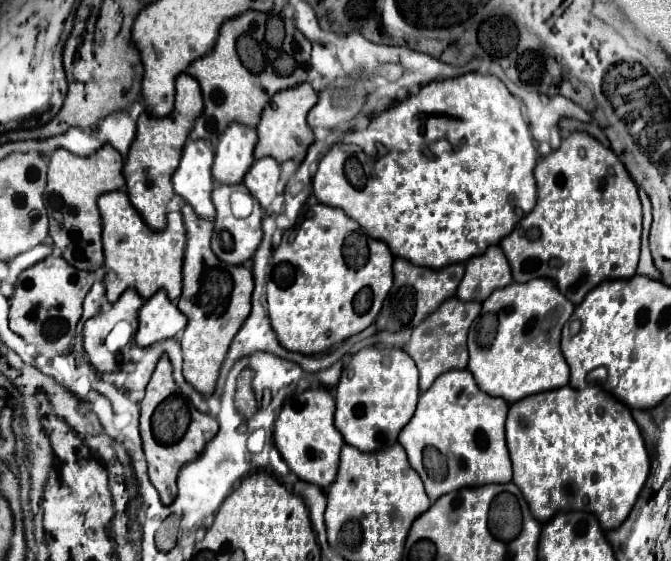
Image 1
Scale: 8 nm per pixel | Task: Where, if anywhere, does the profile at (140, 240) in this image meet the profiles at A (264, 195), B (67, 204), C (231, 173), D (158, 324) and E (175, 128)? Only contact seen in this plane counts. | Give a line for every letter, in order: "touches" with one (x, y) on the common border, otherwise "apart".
A: apart
B: touches (101, 220)
C: apart
D: touches (166, 294)
E: touches (142, 216)

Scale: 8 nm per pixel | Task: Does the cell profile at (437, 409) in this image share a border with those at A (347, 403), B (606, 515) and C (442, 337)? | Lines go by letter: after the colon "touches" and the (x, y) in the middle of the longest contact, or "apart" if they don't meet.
A: touches (410, 419)
B: touches (511, 465)
C: touches (441, 374)

